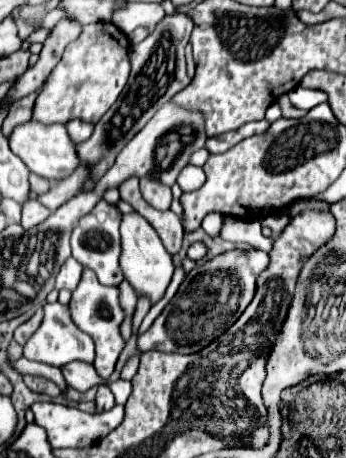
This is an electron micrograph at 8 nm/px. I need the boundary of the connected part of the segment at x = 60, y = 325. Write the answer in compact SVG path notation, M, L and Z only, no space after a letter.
M47 303L43 317L43 363L67 365L71 361L93 363L95 345L71 319L69 307Z

